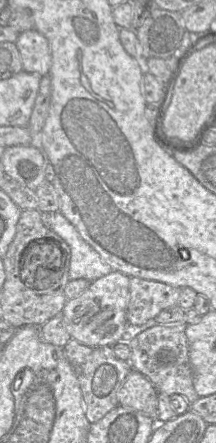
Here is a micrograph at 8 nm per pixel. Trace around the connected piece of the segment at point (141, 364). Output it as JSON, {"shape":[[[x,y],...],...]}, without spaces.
{"shape":[[[156,324],[139,333],[129,344],[131,347],[130,364],[145,375],[155,386],[158,392],[168,396],[180,394],[189,404],[195,402],[199,396],[196,393],[192,380],[192,367],[189,359],[186,327],[188,324]]]}

